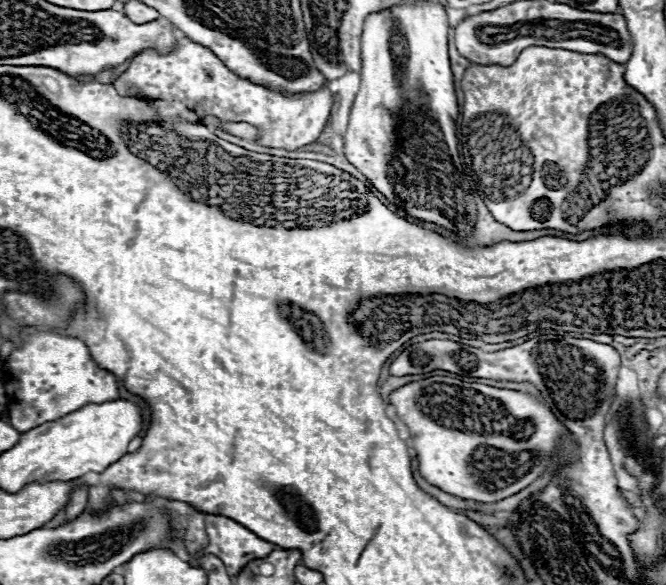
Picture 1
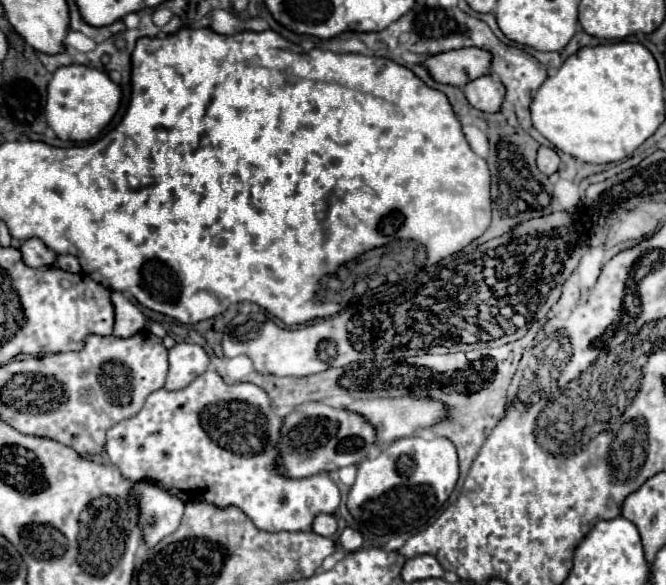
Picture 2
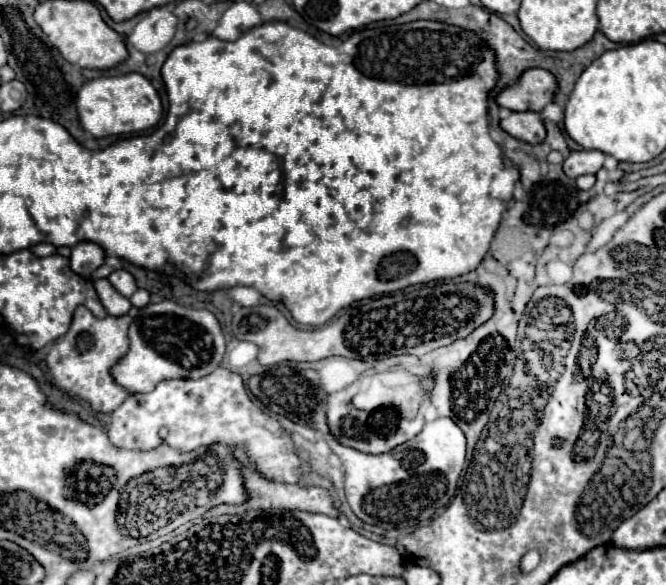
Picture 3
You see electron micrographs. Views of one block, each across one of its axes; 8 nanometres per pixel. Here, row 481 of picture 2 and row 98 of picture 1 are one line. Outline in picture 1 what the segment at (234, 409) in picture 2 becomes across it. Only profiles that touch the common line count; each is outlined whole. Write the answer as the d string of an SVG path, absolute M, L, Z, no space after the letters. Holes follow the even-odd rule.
M180 36L178 52L170 52L170 56L158 56L156 52L138 54L130 62L128 70L118 76L114 88L120 96L138 98L148 106L162 110L156 112L158 122L202 122L206 116L214 116L222 122L246 122L260 130L256 144L282 150L298 150L316 142L334 104L334 96L328 86L308 94L282 96L262 84L242 80L230 72L210 48L188 40L186 36Z

